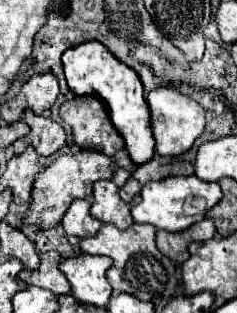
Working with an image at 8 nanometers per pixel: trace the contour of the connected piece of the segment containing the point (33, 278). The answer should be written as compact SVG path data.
M45 252L41 254L41 264L37 270L23 270L21 280L45 290L51 290L53 294L69 294L71 284L65 278L65 274L59 270L59 260L61 256L57 252Z

